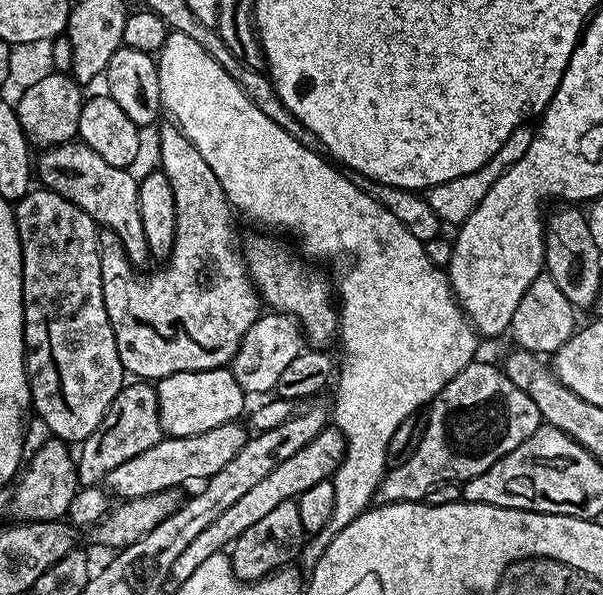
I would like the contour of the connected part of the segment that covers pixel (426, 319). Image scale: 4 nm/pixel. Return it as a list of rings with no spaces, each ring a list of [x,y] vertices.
[[[173,30],[169,32],[164,41],[164,46],[159,52],[156,67],[158,68],[160,105],[163,113],[165,115],[169,114],[172,117],[169,119],[179,126],[180,131],[190,140],[190,144],[194,144],[194,148],[198,148],[198,152],[202,152],[202,160],[206,160],[206,164],[210,164],[214,176],[218,176],[218,184],[222,184],[222,188],[233,207],[237,211],[242,210],[246,217],[261,222],[264,225],[261,227],[271,228],[276,232],[289,230],[290,233],[297,234],[300,237],[301,247],[299,246],[299,249],[309,259],[320,260],[316,258],[325,258],[328,262],[336,262],[337,268],[340,269],[340,286],[338,282],[338,313],[340,315],[338,342],[344,345],[344,359],[341,362],[339,359],[338,362],[338,381],[335,383],[335,386],[337,386],[334,424],[344,435],[345,452],[340,466],[337,467],[334,475],[330,478],[334,484],[334,512],[330,516],[330,521],[327,522],[326,528],[322,528],[322,532],[311,535],[304,543],[302,562],[305,562],[308,568],[314,568],[318,564],[318,560],[322,560],[322,552],[326,552],[326,548],[334,540],[334,536],[338,536],[338,532],[342,532],[342,528],[346,528],[346,524],[353,522],[357,516],[373,505],[376,490],[380,487],[380,481],[389,469],[388,449],[390,448],[390,436],[394,436],[398,424],[402,424],[402,420],[406,420],[406,416],[410,416],[416,410],[424,410],[432,399],[438,396],[438,392],[442,392],[442,388],[446,388],[446,384],[450,384],[450,380],[454,380],[454,376],[458,376],[458,372],[462,372],[474,361],[477,357],[476,341],[478,341],[478,335],[472,323],[469,322],[463,310],[460,309],[460,304],[457,302],[455,294],[452,293],[452,285],[448,283],[447,273],[441,267],[430,264],[430,260],[424,251],[424,243],[415,239],[407,226],[401,223],[381,202],[372,198],[364,188],[356,186],[351,177],[337,169],[323,153],[316,153],[309,150],[309,148],[304,148],[298,139],[290,136],[289,132],[284,131],[278,124],[274,124],[261,109],[256,108],[250,102],[246,92],[226,74],[217,60],[212,59],[203,50],[201,44],[180,31]]]

